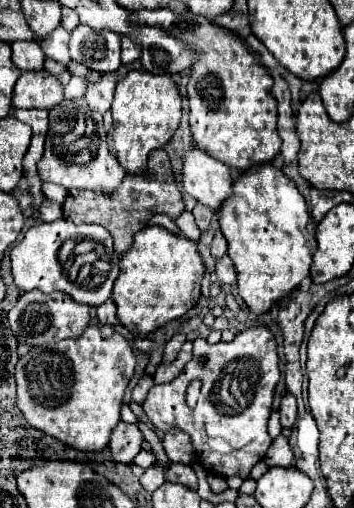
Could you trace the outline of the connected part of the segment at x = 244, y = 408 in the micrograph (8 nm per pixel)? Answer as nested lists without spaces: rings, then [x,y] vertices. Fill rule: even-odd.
[[[253,326],[245,332],[239,332],[235,340],[231,342],[217,342],[209,344],[203,338],[197,338],[193,342],[193,358],[183,366],[179,376],[167,384],[153,386],[149,390],[147,400],[143,402],[143,408],[149,416],[149,422],[163,432],[169,428],[181,428],[191,436],[195,456],[197,460],[213,474],[219,474],[223,478],[239,476],[239,478],[249,478],[251,468],[265,458],[267,448],[271,446],[271,436],[267,432],[267,422],[271,416],[271,402],[273,402],[273,392],[275,384],[279,382],[279,358],[277,358],[277,344],[273,334],[265,326]],[[193,378],[201,378],[203,388],[197,400],[195,408],[189,408],[185,402],[185,392],[187,386]]]

